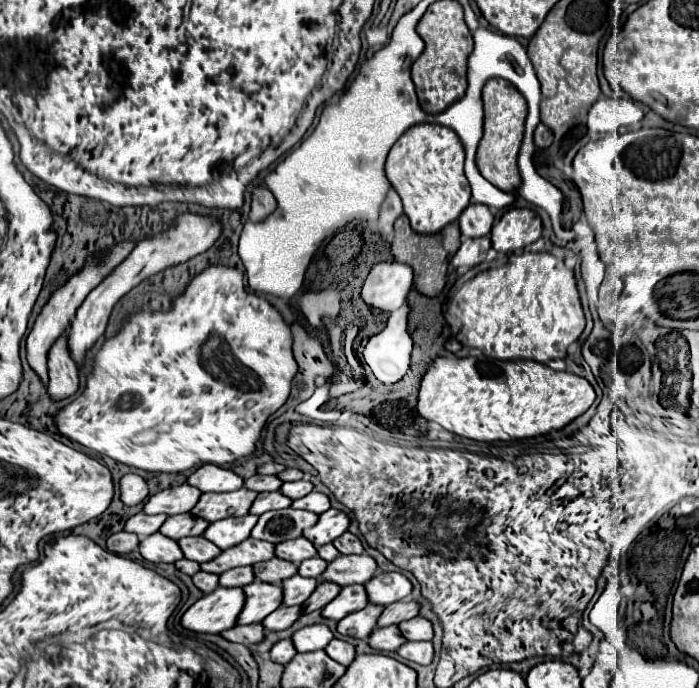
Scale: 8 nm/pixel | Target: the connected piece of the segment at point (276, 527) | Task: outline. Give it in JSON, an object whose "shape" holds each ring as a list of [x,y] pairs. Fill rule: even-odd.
{"shape":[[[280,509],[280,511],[266,511],[258,517],[258,523],[254,525],[250,537],[270,541],[270,543],[282,543],[288,539],[296,539],[302,535],[302,531],[310,525],[314,525],[318,517],[310,511],[296,511],[296,509]]]}

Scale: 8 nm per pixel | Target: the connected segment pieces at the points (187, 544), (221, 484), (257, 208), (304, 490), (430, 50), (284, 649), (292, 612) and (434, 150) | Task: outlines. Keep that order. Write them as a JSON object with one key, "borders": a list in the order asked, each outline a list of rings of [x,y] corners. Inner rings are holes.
{"borders":[[[[184,537],[178,541],[178,547],[184,553],[184,559],[196,561],[196,563],[204,563],[204,561],[212,561],[216,555],[220,555],[220,549],[210,543],[208,539],[200,537]]],[[[202,465],[200,469],[196,469],[188,477],[188,483],[192,483],[192,487],[200,489],[202,493],[206,493],[206,491],[226,493],[226,491],[240,489],[244,479],[238,477],[230,469],[224,469],[224,467],[218,467],[218,465]]],[[[256,187],[252,191],[252,209],[250,209],[250,221],[258,223],[266,219],[276,209],[276,199],[266,187]]],[[[302,479],[302,481],[294,481],[294,483],[284,483],[284,485],[280,487],[282,495],[288,495],[290,499],[300,499],[300,497],[308,495],[312,489],[314,489],[312,483],[310,483],[310,481],[304,481],[304,479]]],[[[436,1],[428,7],[416,25],[426,49],[412,65],[412,81],[418,91],[420,107],[426,113],[442,113],[466,93],[466,59],[472,53],[474,41],[464,23],[462,5],[458,1]]],[[[290,639],[278,641],[278,643],[270,649],[270,659],[272,659],[274,663],[280,663],[280,665],[286,665],[294,655],[296,655],[296,649],[292,647],[292,641],[290,641]]],[[[278,607],[262,623],[268,631],[282,631],[282,629],[288,629],[300,615],[302,615],[302,607]]],[[[420,123],[420,125],[410,127],[394,143],[394,147],[388,153],[386,177],[390,179],[392,187],[398,191],[402,205],[404,205],[404,213],[410,217],[410,225],[416,233],[424,233],[424,235],[438,233],[448,223],[456,221],[470,203],[470,183],[464,175],[464,147],[462,147],[458,135],[444,125]]]]}

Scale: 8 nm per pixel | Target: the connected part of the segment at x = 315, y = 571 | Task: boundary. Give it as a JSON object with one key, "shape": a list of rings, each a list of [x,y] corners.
{"shape":[[[312,557],[312,559],[306,559],[306,561],[302,561],[300,565],[298,565],[298,575],[302,575],[302,577],[320,577],[320,571],[324,571],[324,567],[326,567],[328,563],[324,563],[324,559],[320,559],[320,557]]]}

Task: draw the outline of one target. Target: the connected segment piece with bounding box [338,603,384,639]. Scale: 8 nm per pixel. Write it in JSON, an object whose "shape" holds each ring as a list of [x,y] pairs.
{"shape":[[[366,605],[362,611],[346,615],[342,621],[338,621],[338,633],[348,635],[348,637],[358,637],[358,639],[368,639],[368,635],[374,631],[376,621],[384,607],[380,605]]]}

